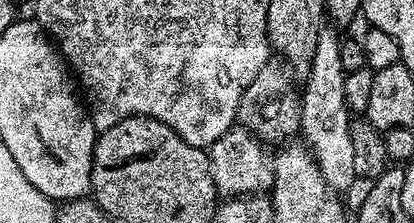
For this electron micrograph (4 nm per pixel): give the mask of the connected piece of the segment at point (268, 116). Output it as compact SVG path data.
M271 59L266 66L248 83L248 91L240 99L236 118L237 124L252 136L270 147L282 147L293 142L302 128L302 99L299 90L294 90L295 82L285 68L282 69Z

